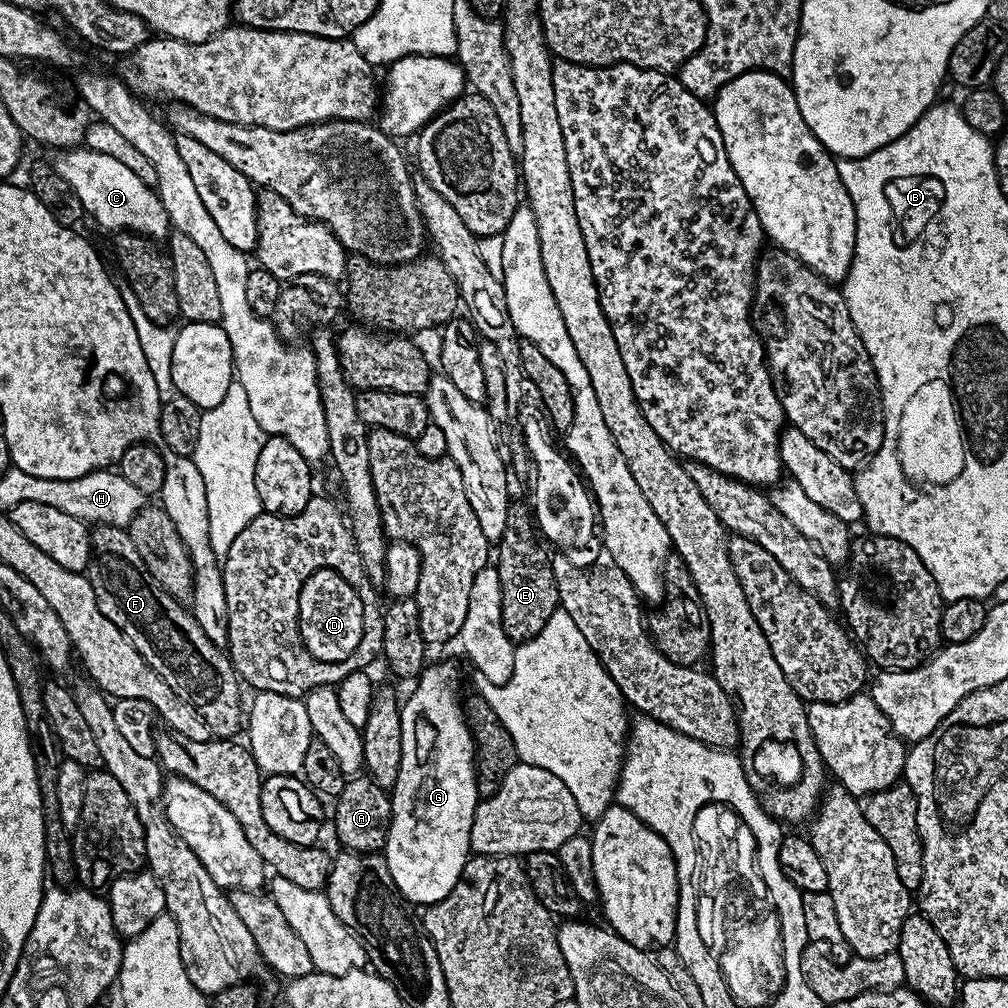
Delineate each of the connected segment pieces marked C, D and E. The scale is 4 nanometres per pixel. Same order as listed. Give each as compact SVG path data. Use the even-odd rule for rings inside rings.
M84 146L57 151L55 156L56 160L51 161L52 169L70 182L70 190L78 194L85 213L93 216L102 227L136 232L157 242L167 241L170 221L166 206L162 206L159 191L153 185L142 182L134 170L110 158L110 154L90 152Z
M319 568L303 583L299 595L299 634L316 661L340 662L352 656L364 633L360 596L336 571Z
M509 503L506 514L506 530L502 532L502 538L498 542L494 552L494 566L498 570L498 578L502 582L502 626L506 634L513 642L532 640L550 622L550 614L554 614L560 607L558 586L555 585L554 570L552 569L552 557L548 551L540 545L541 537L538 535L538 525L533 519L533 510L527 503Z

